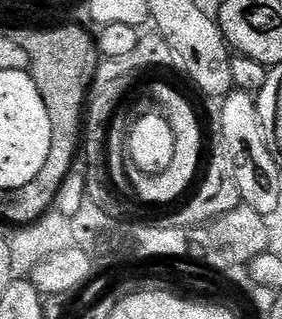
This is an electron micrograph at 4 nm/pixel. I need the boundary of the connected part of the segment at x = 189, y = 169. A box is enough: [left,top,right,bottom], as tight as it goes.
[134,83,204,205]

